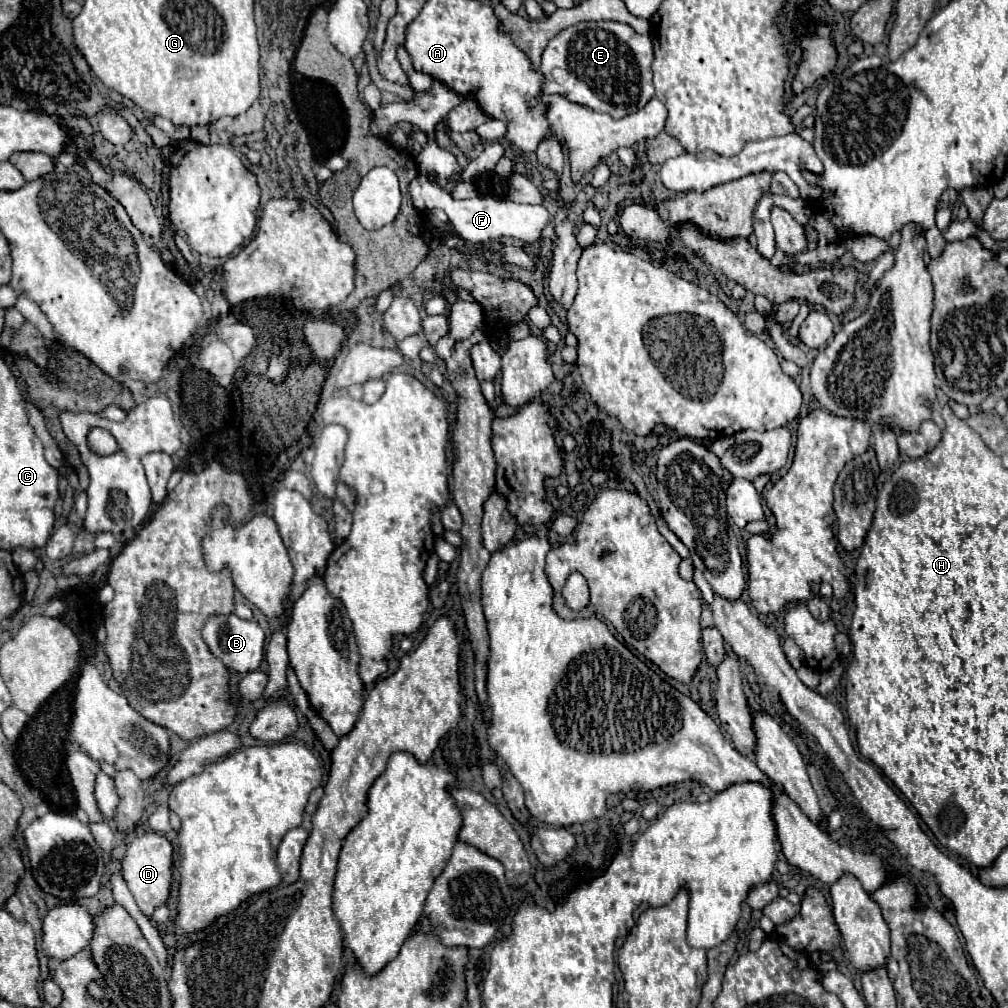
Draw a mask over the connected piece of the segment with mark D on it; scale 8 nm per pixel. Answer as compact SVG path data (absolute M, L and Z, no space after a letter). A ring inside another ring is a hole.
M145 832L137 836L129 846L127 854L121 862L123 866L123 878L131 890L131 894L137 900L137 906L145 916L151 918L153 910L161 904L167 902L169 898L169 888L171 888L171 876L173 876L173 846L171 842L155 832Z

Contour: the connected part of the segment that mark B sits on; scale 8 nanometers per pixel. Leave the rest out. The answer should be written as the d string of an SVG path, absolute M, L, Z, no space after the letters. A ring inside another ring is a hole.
M235 614L209 618L203 628L203 638L205 638L207 646L211 648L211 652L217 658L221 658L229 670L235 670L239 674L259 670L259 666L265 658L265 632L261 630L261 626L255 622L249 622L249 620L241 620Z

